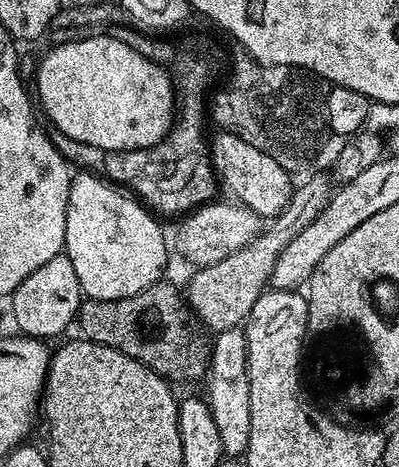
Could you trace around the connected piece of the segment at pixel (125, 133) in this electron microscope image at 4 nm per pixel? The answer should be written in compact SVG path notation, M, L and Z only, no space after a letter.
M97 32L93 38L87 40L79 40L75 43L63 43L58 41L54 50L49 50L45 55L39 58L36 63L36 86L37 92L41 97L43 108L49 117L50 123L55 128L59 128L59 132L63 132L67 136L71 136L71 140L82 142L83 144L91 144L95 148L103 151L131 150L131 149L149 149L153 145L159 144L163 140L169 129L173 127L175 117L175 93L173 90L173 78L170 71L166 67L147 60L147 56L139 56L139 52L135 52L135 48L127 48L127 44L123 44L123 40L115 40L110 38L108 33Z

